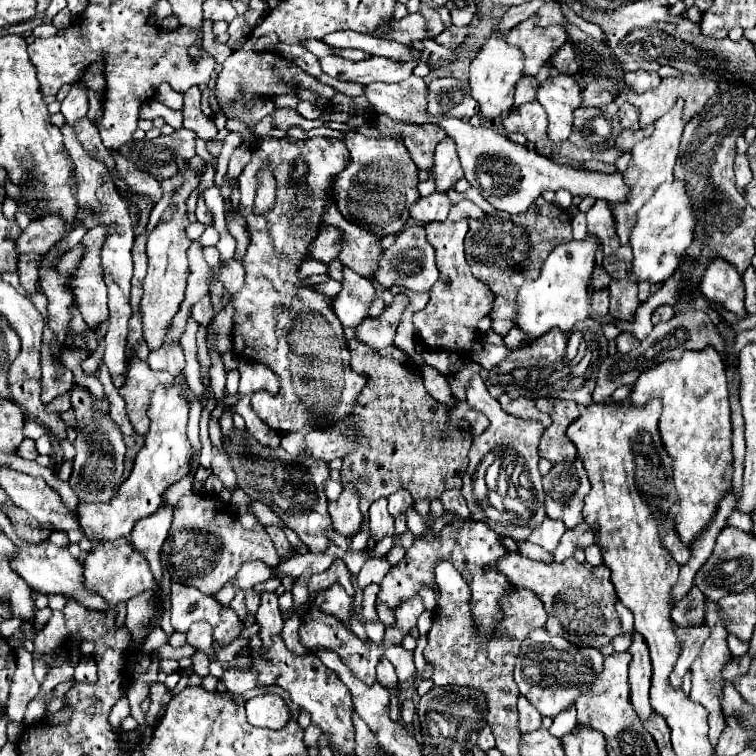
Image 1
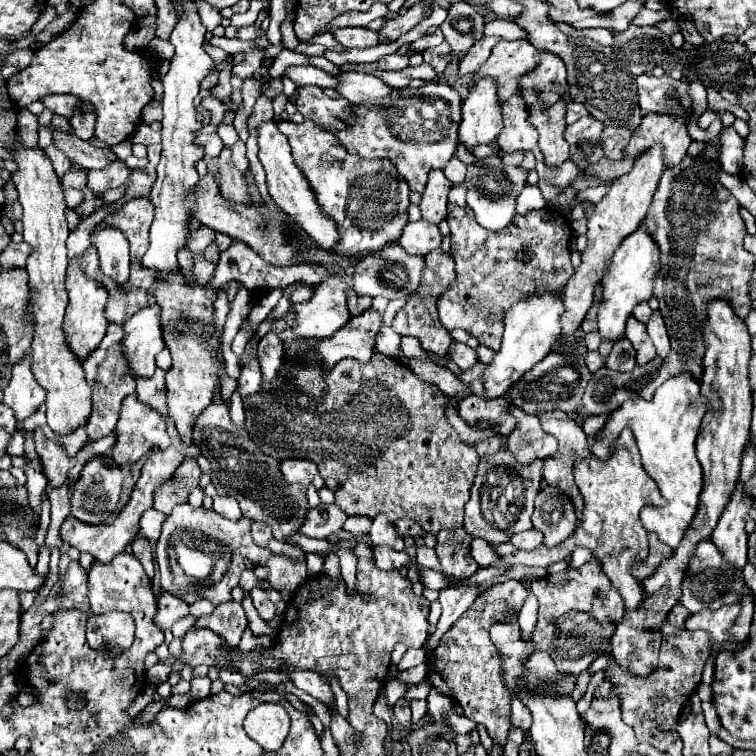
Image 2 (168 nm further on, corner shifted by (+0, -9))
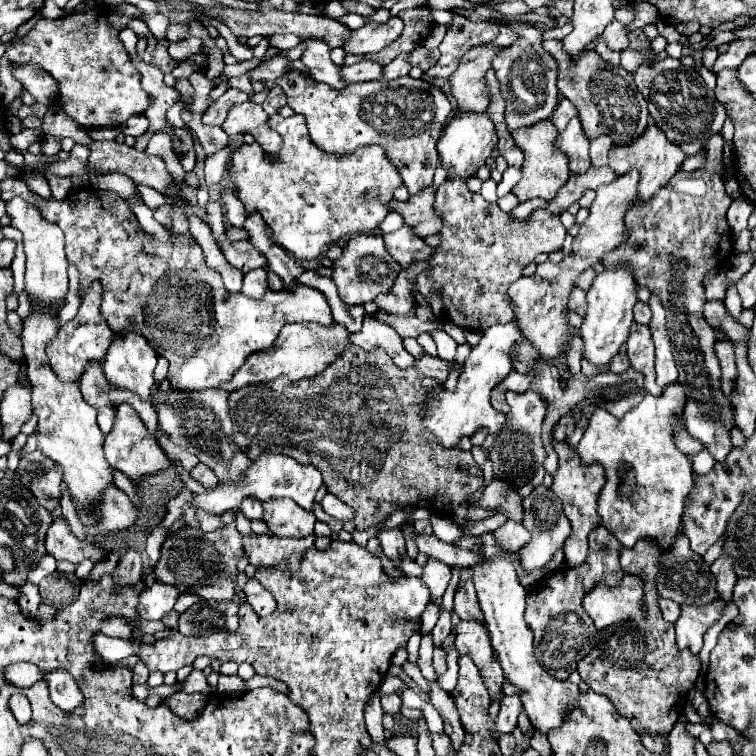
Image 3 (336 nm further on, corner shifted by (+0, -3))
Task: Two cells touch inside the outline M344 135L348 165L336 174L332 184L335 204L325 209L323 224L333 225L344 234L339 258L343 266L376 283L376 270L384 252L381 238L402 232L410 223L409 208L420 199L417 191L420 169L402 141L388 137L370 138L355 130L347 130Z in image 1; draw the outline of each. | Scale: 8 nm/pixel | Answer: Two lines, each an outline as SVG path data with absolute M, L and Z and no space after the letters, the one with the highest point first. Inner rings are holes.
M347 130L344 135L349 154L348 165L336 174L332 184L332 196L338 211L350 223L379 238L402 232L411 221L409 208L420 199L417 191L420 169L412 161L407 147L393 138L370 138L355 130Z
M336 204L325 209L323 224L333 225L344 234L344 246L339 258L343 266L376 283L376 270L384 252L381 238L344 219Z

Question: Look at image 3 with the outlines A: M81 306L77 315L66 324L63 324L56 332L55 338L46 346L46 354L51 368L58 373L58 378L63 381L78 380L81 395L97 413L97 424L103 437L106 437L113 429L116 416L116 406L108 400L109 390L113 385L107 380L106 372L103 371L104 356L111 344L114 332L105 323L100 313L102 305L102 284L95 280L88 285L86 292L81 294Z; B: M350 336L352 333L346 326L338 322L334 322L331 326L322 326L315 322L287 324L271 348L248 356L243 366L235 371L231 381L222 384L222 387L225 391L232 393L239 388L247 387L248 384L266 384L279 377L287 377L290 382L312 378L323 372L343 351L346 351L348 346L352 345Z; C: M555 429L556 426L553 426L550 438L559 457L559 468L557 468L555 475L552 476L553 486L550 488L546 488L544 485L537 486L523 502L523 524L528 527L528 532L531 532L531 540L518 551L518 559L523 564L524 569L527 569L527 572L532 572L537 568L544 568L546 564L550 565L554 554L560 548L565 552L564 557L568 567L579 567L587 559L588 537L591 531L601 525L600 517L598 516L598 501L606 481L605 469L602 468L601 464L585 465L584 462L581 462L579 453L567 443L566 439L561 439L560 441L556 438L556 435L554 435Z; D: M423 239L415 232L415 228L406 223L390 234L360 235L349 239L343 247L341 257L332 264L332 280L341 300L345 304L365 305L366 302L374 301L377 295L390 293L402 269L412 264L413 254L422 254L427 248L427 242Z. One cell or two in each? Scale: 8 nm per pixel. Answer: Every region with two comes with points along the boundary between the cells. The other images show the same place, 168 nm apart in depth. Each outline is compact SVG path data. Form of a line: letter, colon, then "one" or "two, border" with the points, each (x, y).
A: two, border (101, 361), (92, 359), (84, 367), (78, 379)
B: one
C: two, border (550, 487), (561, 501), (562, 510), (570, 522), (571, 530), (563, 542), (563, 547)
D: two, border (383, 235), (385, 248), (402, 268)

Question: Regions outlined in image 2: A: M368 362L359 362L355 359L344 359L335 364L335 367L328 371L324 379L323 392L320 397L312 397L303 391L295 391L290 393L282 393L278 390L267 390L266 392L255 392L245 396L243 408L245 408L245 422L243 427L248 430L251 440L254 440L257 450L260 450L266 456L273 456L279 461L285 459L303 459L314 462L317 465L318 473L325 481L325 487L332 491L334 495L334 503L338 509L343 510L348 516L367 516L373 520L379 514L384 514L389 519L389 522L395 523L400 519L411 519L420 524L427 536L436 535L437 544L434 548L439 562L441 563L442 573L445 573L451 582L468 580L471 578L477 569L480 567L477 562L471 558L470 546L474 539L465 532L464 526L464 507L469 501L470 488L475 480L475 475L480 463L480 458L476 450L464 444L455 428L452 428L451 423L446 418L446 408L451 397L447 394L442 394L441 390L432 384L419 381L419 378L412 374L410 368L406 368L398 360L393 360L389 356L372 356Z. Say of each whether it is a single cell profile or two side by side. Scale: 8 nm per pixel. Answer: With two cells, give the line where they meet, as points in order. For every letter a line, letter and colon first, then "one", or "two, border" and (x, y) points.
A: two, border (462, 527), (444, 529), (435, 534)

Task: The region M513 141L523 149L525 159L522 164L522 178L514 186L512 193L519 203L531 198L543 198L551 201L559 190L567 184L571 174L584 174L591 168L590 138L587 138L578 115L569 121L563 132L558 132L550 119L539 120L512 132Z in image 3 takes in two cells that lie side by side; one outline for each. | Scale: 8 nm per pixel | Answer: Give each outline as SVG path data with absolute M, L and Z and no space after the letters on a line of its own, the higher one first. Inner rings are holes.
M578 115L557 136L557 145L569 157L572 174L584 174L591 168L590 138L587 138Z
M550 119L539 120L535 124L516 128L512 132L513 141L525 153L525 159L523 159L522 164L523 177L512 190L519 203L536 197L551 201L552 198L558 195L559 190L567 184L572 173L569 168L569 157L564 155L564 152L558 148L556 142L559 134L560 132L556 130L556 126Z

